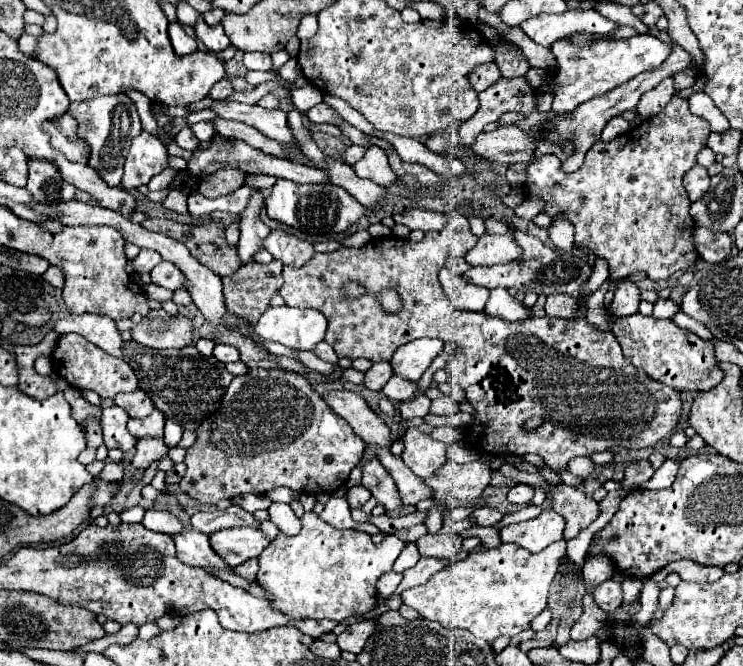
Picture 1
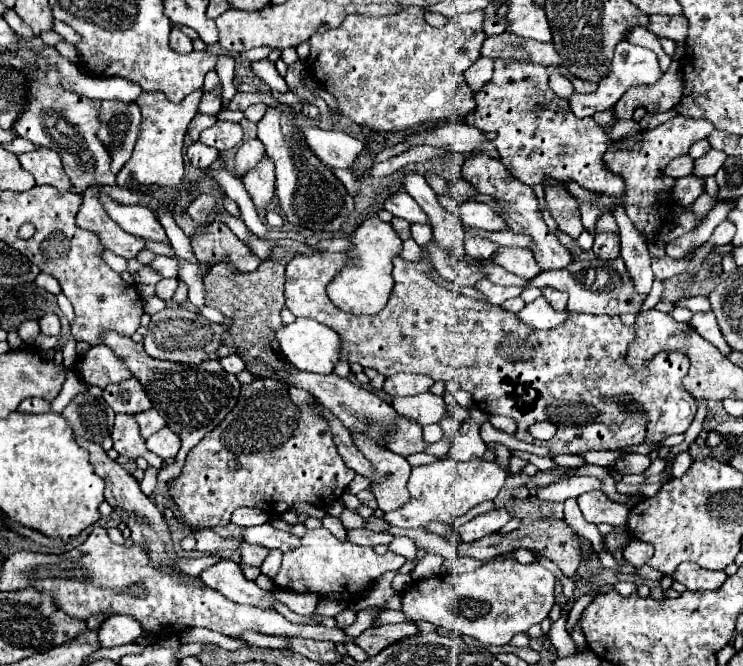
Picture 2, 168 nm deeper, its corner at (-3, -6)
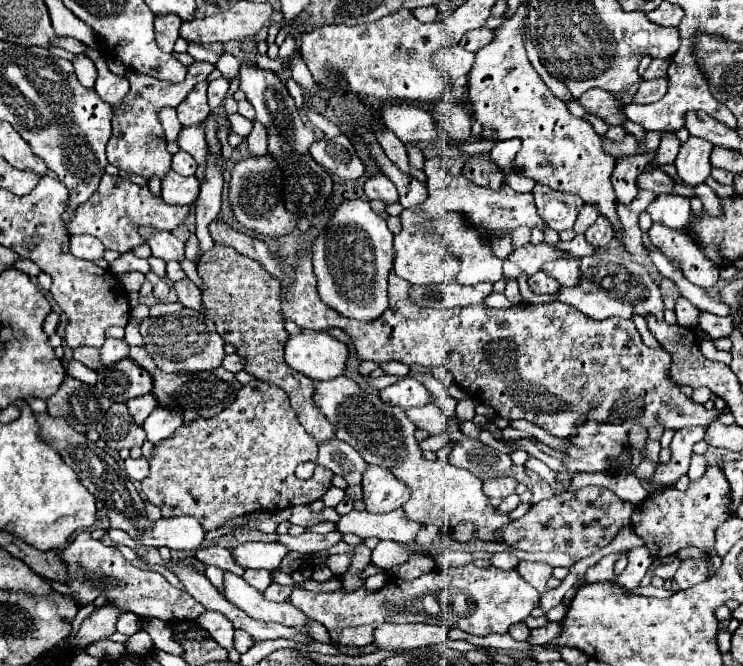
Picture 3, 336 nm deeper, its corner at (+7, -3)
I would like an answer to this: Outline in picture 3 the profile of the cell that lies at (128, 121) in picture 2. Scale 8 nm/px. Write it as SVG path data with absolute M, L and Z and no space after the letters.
M86 47L86 55L94 61L94 65L98 67L98 81L94 85L94 91L98 93L98 97L102 97L102 101L106 101L112 111L116 113L118 105L122 105L128 89L130 89L130 83L124 79L124 77L118 77L114 73L110 73L108 65L106 65L106 59L104 55L94 49L94 47Z

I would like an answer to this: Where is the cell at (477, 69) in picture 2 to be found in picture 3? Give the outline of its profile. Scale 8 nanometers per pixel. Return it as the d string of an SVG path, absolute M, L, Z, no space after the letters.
M446 47L440 49L434 57L434 63L446 73L448 79L460 79L466 77L474 65L474 53L464 51L462 47Z

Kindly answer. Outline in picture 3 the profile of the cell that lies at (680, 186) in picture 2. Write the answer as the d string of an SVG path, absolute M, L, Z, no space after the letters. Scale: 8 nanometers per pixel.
M654 169L654 171L644 171L638 177L638 187L660 195L660 193L672 193L676 187L676 181L668 173L664 173L662 169Z

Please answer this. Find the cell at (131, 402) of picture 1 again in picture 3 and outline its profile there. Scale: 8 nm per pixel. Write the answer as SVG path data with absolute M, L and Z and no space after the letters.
M124 359L98 371L96 389L114 403L126 403L152 391L150 375L134 361Z

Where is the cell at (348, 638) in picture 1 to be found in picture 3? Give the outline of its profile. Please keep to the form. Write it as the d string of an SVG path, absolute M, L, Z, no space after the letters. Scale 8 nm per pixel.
M384 623L374 629L374 645L378 649L414 649L434 643L444 643L448 639L448 629L442 625L424 623Z

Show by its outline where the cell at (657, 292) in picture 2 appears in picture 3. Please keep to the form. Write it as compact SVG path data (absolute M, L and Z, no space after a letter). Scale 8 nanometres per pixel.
M690 137L680 147L680 153L674 165L680 181L686 187L698 187L710 177L710 171L712 171L710 153L712 153L712 145L700 137Z

